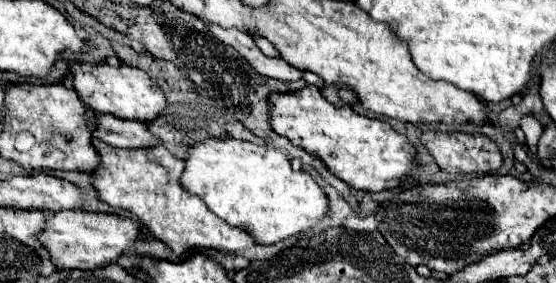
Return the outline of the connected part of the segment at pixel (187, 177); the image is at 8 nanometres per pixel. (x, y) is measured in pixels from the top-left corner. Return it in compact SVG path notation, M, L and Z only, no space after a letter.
M202 140L188 148L180 186L198 196L218 218L248 232L258 244L274 244L306 232L326 216L328 198L304 170L294 172L280 150L244 140Z

